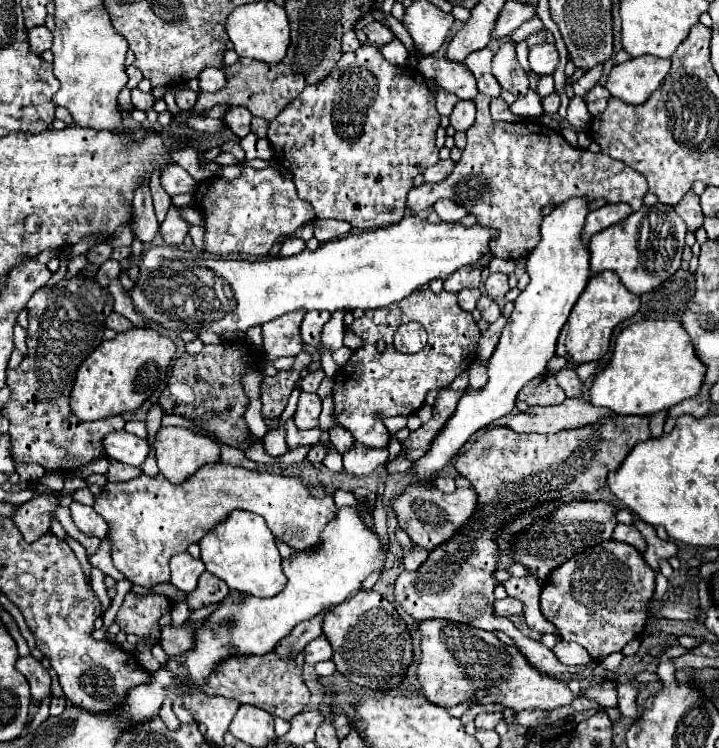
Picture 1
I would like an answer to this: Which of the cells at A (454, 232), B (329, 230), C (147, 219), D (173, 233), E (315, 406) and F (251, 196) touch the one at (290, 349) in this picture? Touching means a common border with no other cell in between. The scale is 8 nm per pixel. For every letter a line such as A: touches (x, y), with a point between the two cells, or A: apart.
A: touches (283, 315)
B: apart
C: apart
D: apart
E: apart
F: apart

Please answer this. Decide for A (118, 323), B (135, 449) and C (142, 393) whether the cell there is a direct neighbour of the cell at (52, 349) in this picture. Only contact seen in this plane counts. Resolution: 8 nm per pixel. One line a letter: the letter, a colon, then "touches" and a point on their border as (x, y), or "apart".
A: touches (105, 319)
B: touches (106, 436)
C: touches (71, 387)

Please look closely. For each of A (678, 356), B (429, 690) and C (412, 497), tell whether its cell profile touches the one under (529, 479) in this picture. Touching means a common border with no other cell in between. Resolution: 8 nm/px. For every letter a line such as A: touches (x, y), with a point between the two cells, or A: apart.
A: touches (631, 414)
B: touches (457, 622)
C: touches (464, 524)

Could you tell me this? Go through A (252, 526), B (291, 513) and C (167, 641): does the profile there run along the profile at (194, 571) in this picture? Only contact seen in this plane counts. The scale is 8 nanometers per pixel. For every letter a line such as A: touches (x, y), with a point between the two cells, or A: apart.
A: touches (203, 564)
B: touches (170, 560)
C: apart

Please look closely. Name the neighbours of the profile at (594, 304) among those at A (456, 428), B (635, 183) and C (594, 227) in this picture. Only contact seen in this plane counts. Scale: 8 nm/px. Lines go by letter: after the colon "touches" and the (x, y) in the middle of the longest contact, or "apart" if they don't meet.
A: touches (569, 315)
B: apart
C: apart

